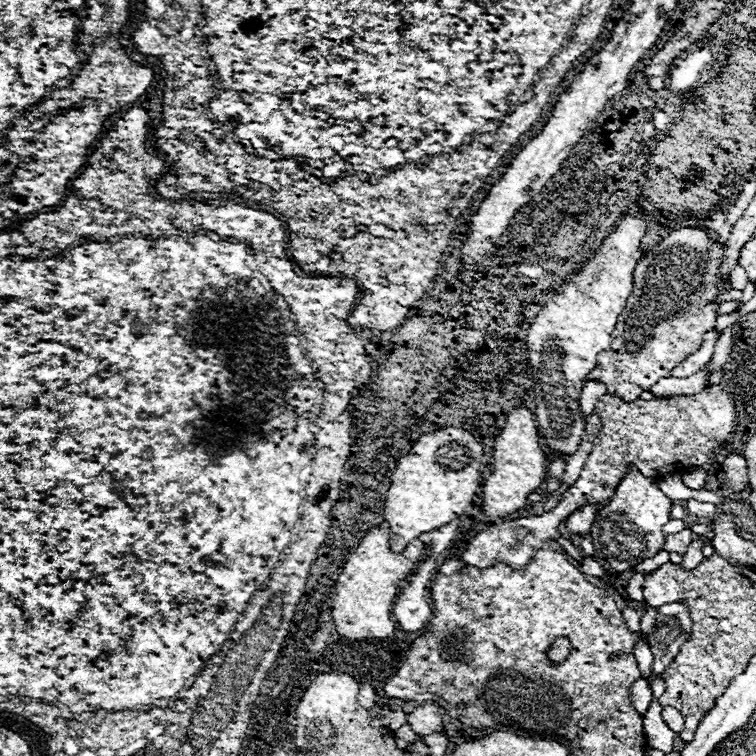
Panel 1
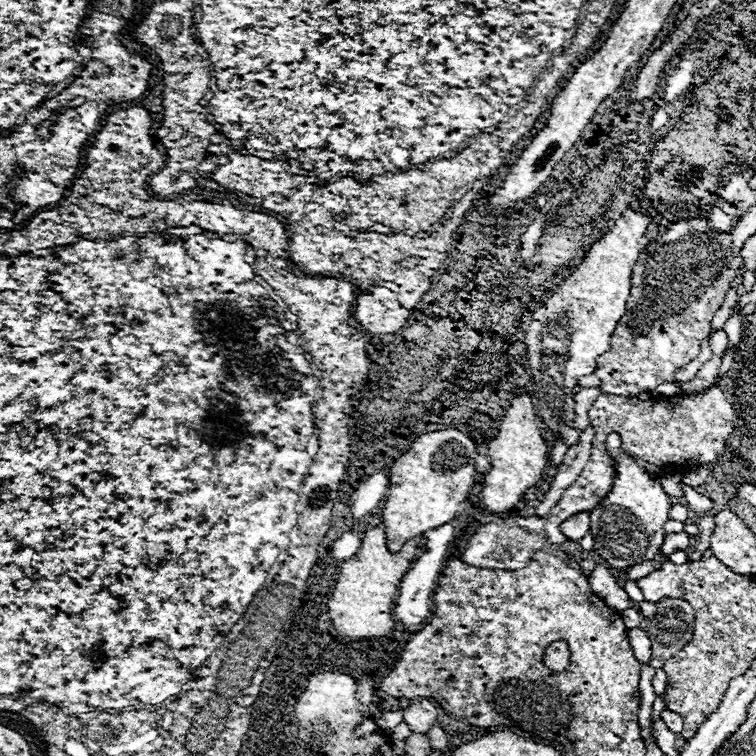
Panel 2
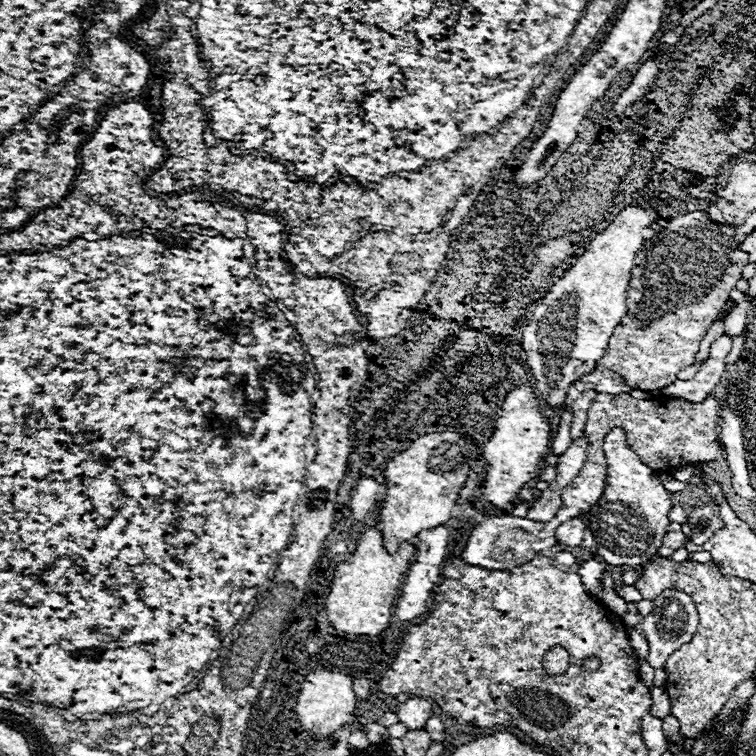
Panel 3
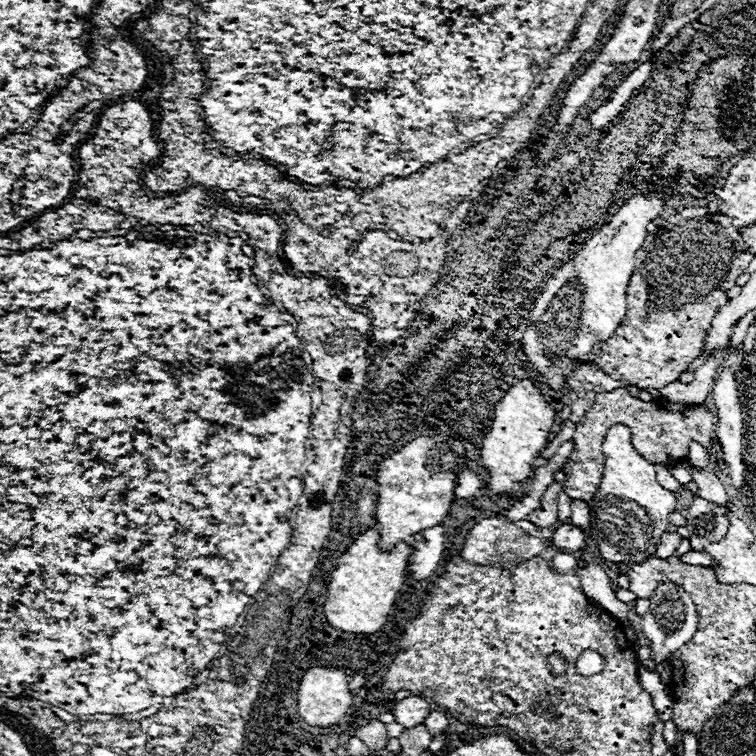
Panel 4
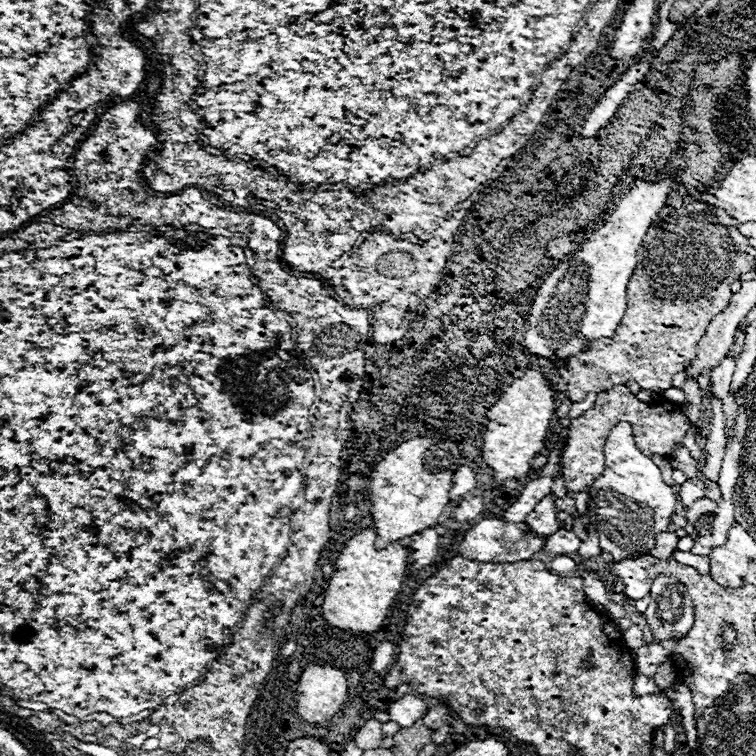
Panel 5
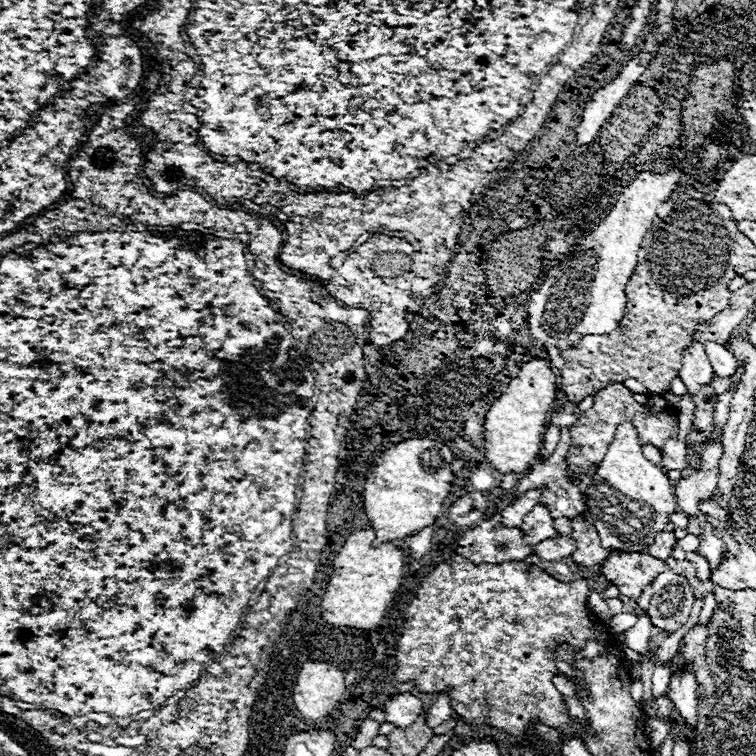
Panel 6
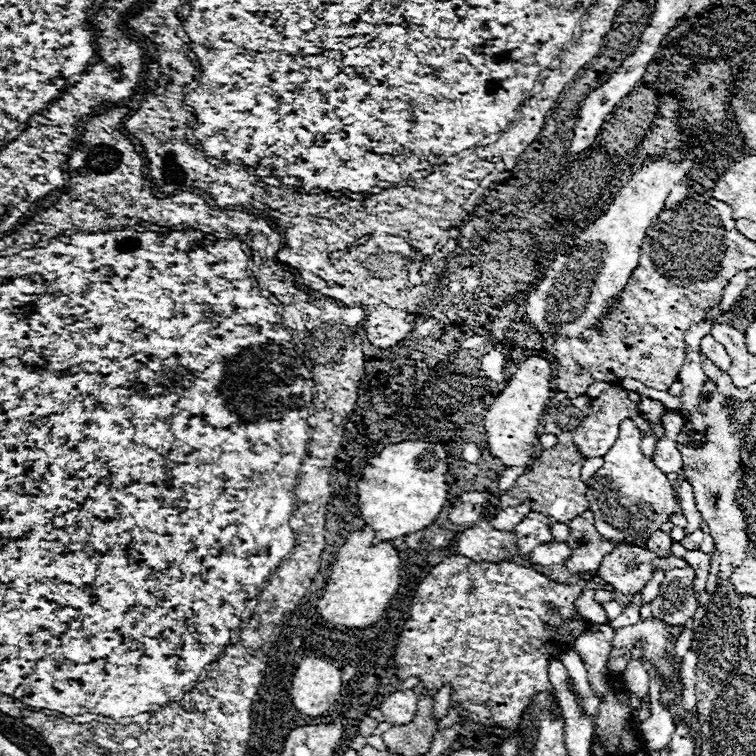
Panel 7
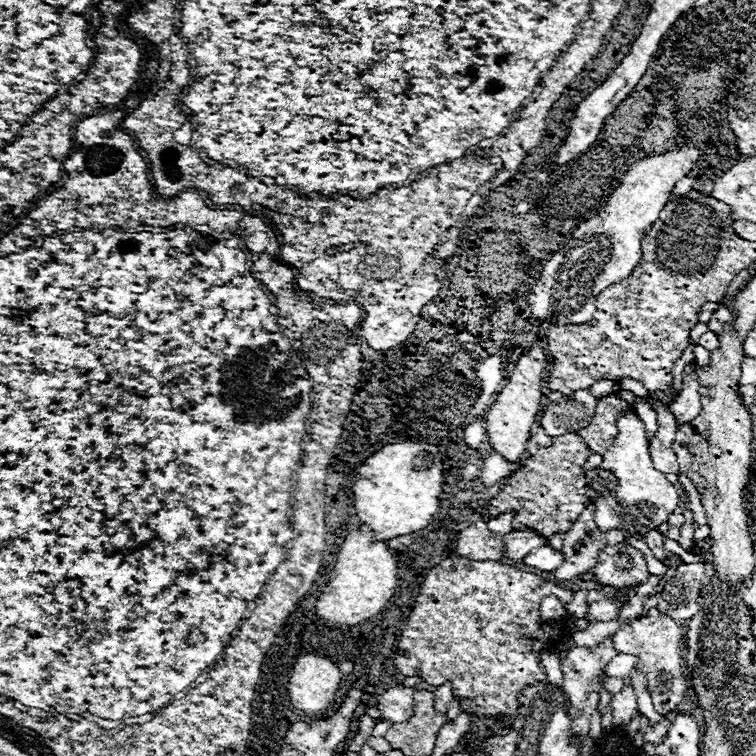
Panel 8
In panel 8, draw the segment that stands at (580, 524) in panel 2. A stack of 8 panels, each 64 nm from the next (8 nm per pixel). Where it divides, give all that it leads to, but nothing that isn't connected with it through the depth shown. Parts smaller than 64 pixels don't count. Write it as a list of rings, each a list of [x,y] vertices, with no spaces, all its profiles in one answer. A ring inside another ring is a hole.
[[[542,546],[542,548],[536,548],[530,554],[526,554],[522,558],[522,562],[524,562],[524,566],[530,566],[534,570],[552,572],[564,562],[564,556],[562,556],[562,552],[554,552],[548,546]]]

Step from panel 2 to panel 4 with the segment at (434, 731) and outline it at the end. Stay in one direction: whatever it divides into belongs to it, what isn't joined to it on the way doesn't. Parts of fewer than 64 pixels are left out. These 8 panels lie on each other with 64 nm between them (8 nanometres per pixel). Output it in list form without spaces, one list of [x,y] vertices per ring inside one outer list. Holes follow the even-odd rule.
[[[432,710],[428,714],[428,718],[424,720],[424,726],[428,728],[428,732],[432,732],[432,736],[442,734],[444,728],[448,728],[448,716],[444,712],[440,712],[440,710]]]

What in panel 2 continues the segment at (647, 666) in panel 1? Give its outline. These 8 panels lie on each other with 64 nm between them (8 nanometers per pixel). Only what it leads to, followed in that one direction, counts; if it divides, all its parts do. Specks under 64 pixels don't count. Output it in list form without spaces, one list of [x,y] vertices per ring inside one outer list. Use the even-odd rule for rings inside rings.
[[[640,628],[628,631],[628,637],[636,659],[643,664],[649,664],[651,658],[651,644],[646,632]]]

